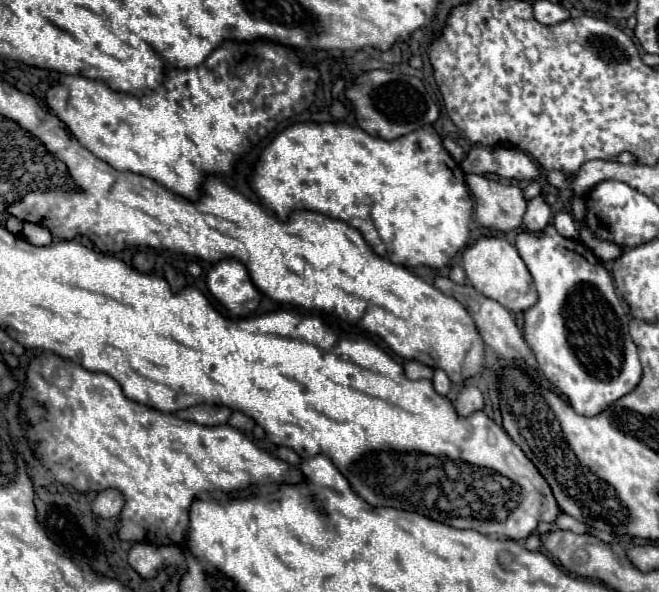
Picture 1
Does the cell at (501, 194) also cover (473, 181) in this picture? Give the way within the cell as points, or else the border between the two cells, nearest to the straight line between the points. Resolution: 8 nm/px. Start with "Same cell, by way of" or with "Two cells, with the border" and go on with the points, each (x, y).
Same cell, by way of (495, 196)

